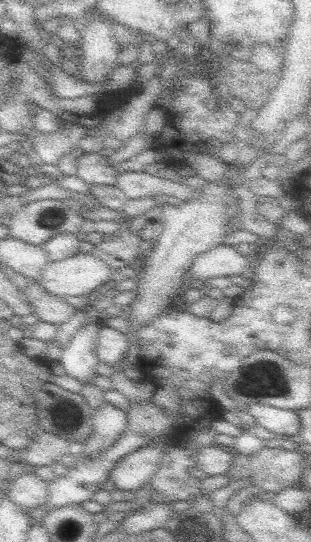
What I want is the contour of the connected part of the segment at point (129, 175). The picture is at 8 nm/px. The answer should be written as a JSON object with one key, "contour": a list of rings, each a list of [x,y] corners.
{"contour":[[[122,169],[118,175],[116,187],[119,187],[130,199],[142,199],[145,197],[159,197],[159,193],[165,193],[165,197],[169,195],[177,195],[181,197],[183,202],[195,195],[195,189],[191,189],[185,183],[175,183],[174,180],[161,179],[157,175],[144,171],[126,172]]]}

